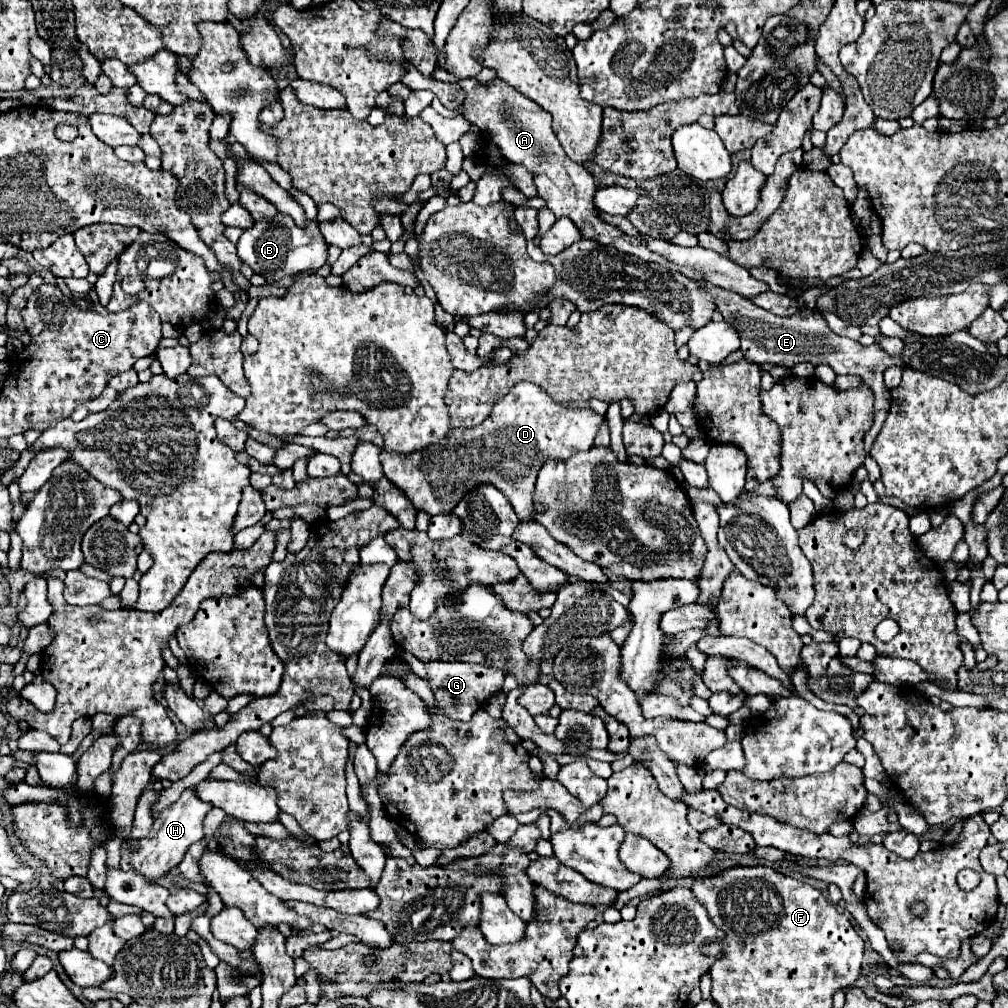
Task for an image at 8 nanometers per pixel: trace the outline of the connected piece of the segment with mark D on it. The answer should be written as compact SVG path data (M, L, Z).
M523 381L493 405L491 415L477 427L451 429L451 435L443 443L413 451L411 455L383 449L383 473L419 511L427 511L429 515L451 513L465 493L481 483L491 483L509 499L521 521L531 521L535 479L543 463L547 459L563 461L577 451L587 451L601 421L603 417L593 409L563 407L541 387Z

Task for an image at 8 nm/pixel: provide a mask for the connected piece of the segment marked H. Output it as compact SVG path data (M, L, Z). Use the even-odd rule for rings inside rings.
M193 789L183 791L183 795L171 807L161 811L161 815L155 819L149 837L123 843L123 847L121 847L121 869L123 871L135 871L151 883L157 883L159 879L169 875L171 869L175 869L183 861L187 849L193 843L203 839L201 823L203 823L209 809L211 809L211 803L203 803L195 795Z

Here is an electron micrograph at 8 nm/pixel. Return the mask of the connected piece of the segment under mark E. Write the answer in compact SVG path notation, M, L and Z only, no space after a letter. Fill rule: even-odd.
M705 283L703 289L715 299L715 307L723 315L723 319L737 329L737 333L741 337L741 351L745 353L745 359L747 361L753 361L757 365L763 365L763 363L785 365L789 369L795 367L801 361L809 361L813 365L825 363L837 375L857 375L857 377L861 377L873 389L875 398L874 424L864 437L864 447L865 451L867 451L864 464L868 471L868 480L871 483L878 480L880 478L880 468L870 456L870 449L875 437L877 437L883 426L891 403L891 396L883 386L883 371L889 369L889 367L893 367L893 365L903 367L901 357L899 355L895 355L895 357L887 355L881 349L879 343L873 343L869 347L863 347L857 341L851 341L851 339L845 339L845 337L835 335L827 327L827 323L819 315L819 311L803 309L803 311L797 311L793 317L779 317L779 315L773 315L773 313L769 313L769 311L761 309L761 307L755 307L749 299L739 297L733 291L715 287L711 283Z

